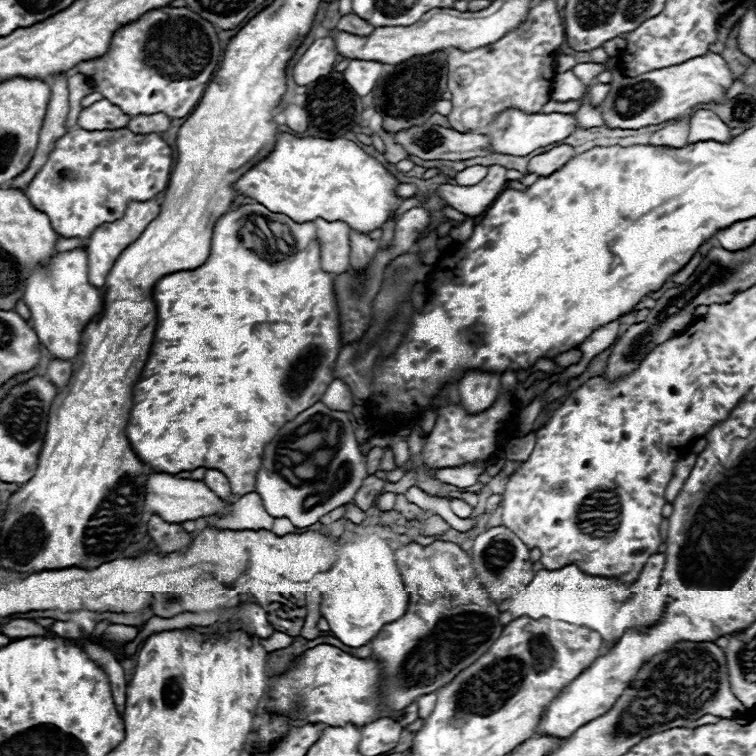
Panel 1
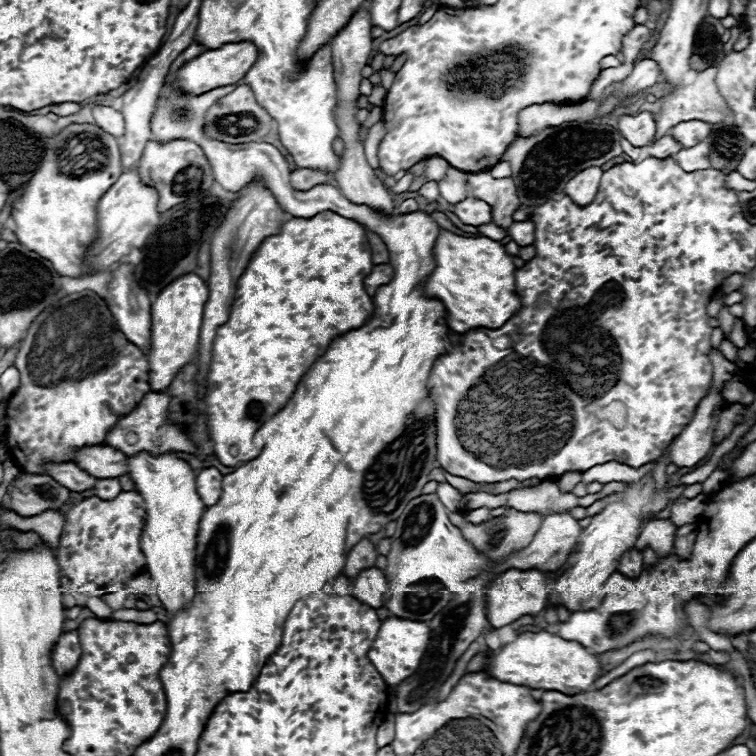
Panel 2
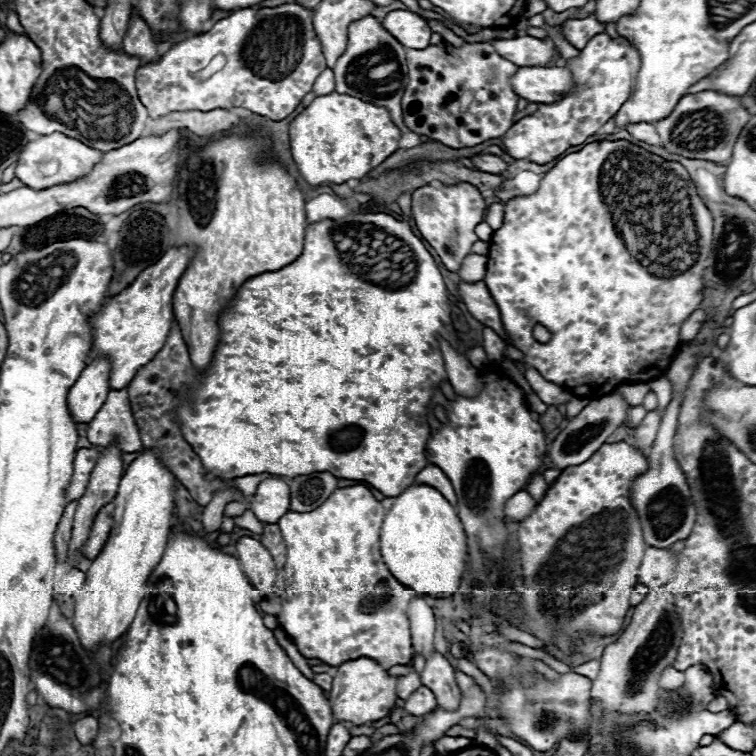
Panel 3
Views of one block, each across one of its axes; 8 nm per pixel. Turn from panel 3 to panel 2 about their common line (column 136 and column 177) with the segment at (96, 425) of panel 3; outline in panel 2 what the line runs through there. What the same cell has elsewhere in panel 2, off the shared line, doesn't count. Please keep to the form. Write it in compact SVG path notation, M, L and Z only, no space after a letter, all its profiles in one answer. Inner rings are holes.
M148 392L148 396L144 396L140 400L140 404L128 414L128 416L122 416L116 426L112 426L112 430L108 432L104 444L110 446L110 448L116 448L128 456L140 452L140 450L146 450L146 452L152 452L152 454L158 454L158 452L188 452L188 454L198 454L198 446L190 440L186 440L186 436L180 432L180 428L172 426L166 422L166 412L168 412L168 402L170 398L166 394L160 394L160 392ZM130 434L136 434L136 440L130 444L128 442L128 436Z

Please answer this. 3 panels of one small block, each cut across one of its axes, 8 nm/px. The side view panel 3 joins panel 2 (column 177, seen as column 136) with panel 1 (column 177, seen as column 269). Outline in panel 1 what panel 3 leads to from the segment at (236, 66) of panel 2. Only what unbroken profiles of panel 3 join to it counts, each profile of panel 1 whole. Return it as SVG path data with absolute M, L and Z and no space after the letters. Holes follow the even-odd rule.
M164 6L116 30L110 50L100 58L80 62L76 72L86 74L94 90L128 116L164 112L172 118L186 118L200 102L220 60L222 46L208 20L190 8Z

